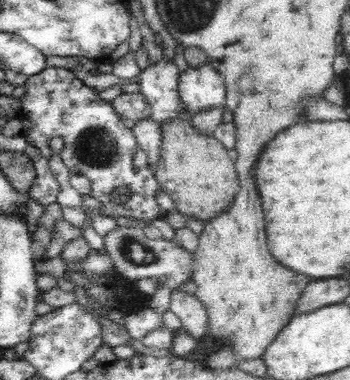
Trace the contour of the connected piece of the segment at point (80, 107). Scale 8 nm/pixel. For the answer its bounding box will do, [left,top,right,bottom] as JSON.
[17,66,163,220]

